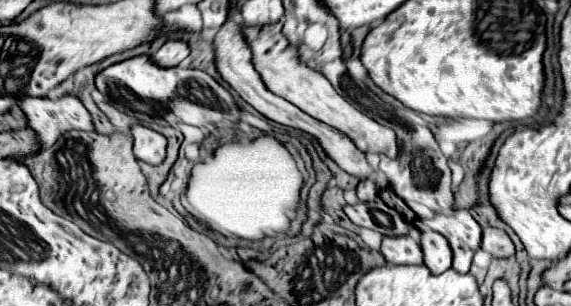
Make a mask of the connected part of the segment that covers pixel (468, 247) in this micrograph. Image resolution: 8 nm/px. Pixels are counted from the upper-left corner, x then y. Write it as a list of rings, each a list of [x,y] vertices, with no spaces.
[[[452,210],[448,214],[436,214],[430,220],[424,220],[426,226],[440,232],[452,252],[454,252],[454,264],[452,268],[460,274],[466,274],[472,264],[474,252],[480,248],[482,228],[480,224],[470,216],[468,210]]]

